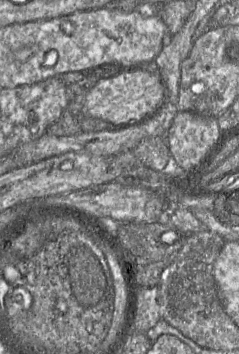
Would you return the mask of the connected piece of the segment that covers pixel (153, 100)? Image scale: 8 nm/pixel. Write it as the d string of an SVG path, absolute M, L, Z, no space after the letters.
M135 69L100 79L85 97L85 114L114 124L129 126L154 114L161 107L164 98L165 86L160 76L153 70L147 72Z

